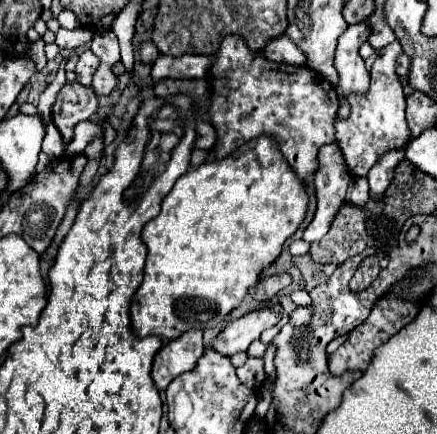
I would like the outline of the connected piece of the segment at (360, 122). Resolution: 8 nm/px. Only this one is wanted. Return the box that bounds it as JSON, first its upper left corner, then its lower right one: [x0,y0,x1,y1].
[336,40,410,176]

